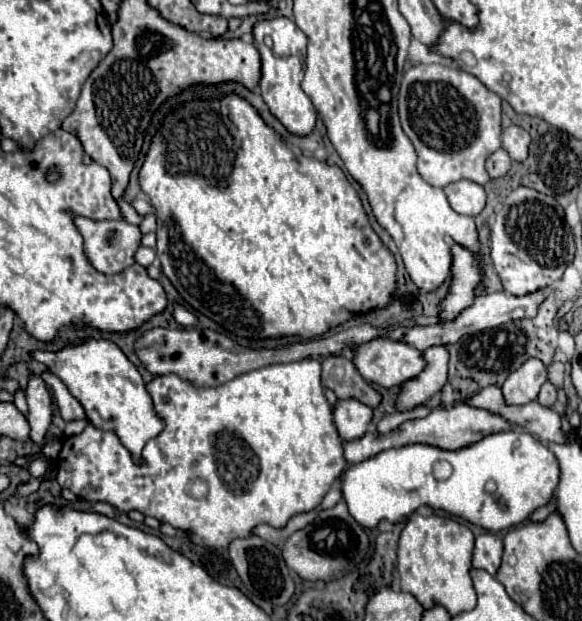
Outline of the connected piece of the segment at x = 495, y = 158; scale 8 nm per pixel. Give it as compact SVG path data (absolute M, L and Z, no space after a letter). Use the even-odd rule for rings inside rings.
M500 148L488 156L486 172L490 174L490 178L500 178L510 170L510 164L512 164L512 160L508 158L508 152Z

